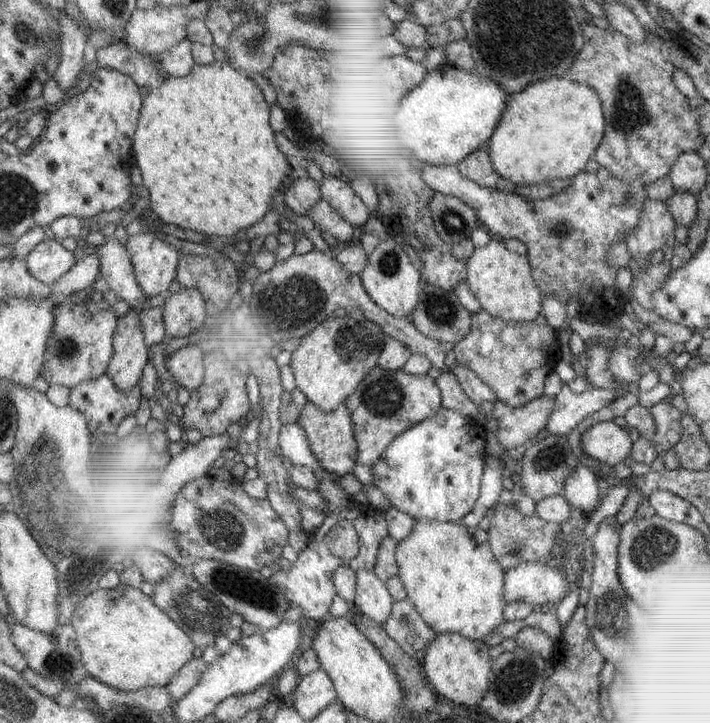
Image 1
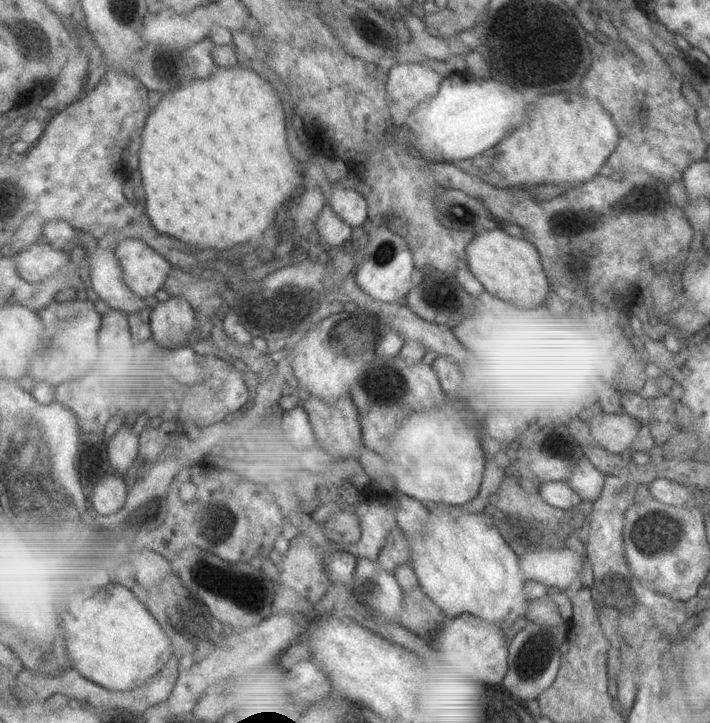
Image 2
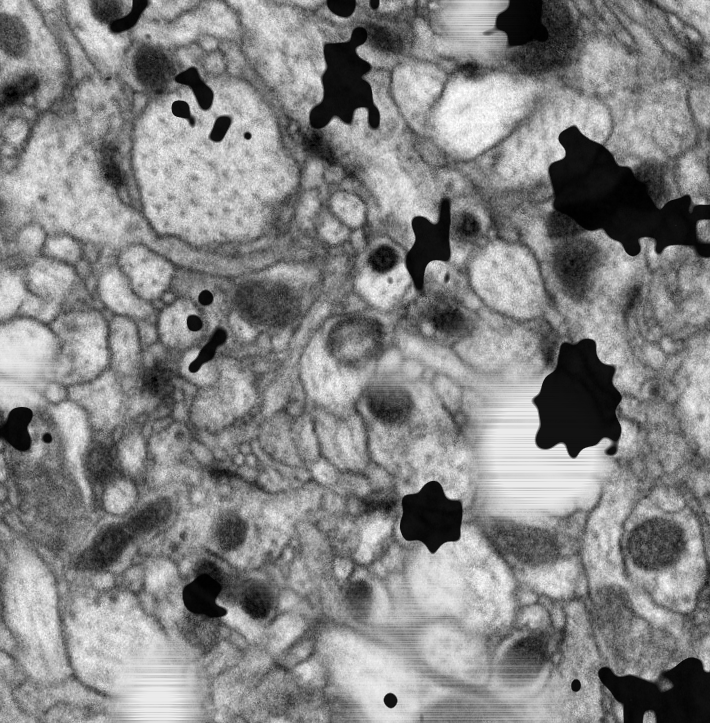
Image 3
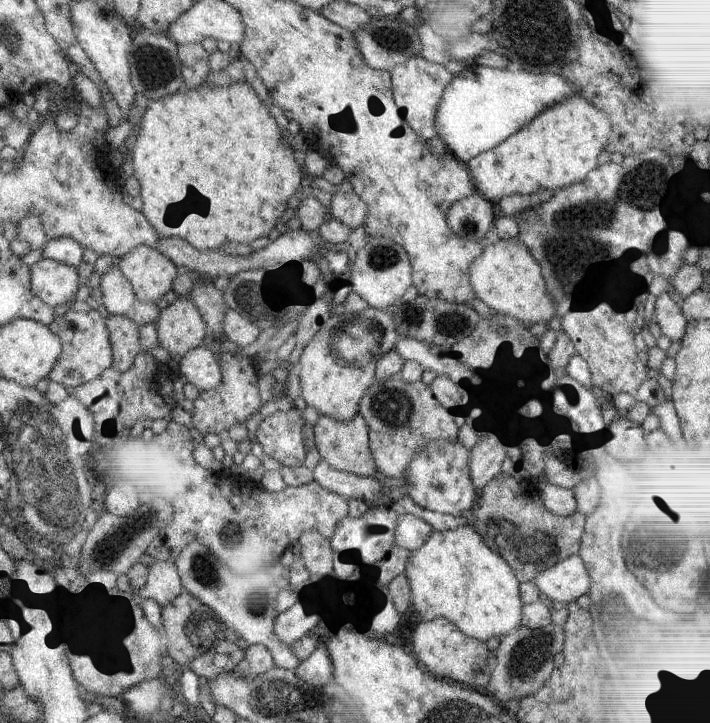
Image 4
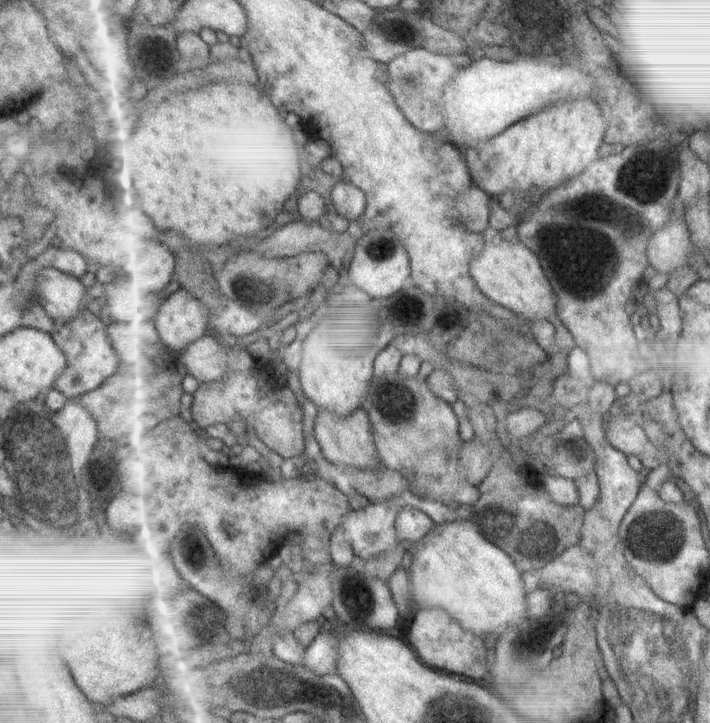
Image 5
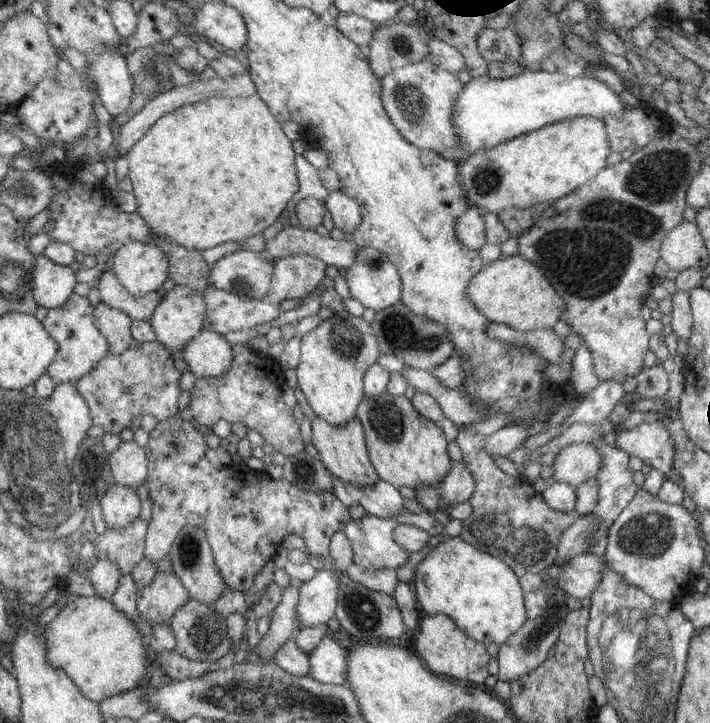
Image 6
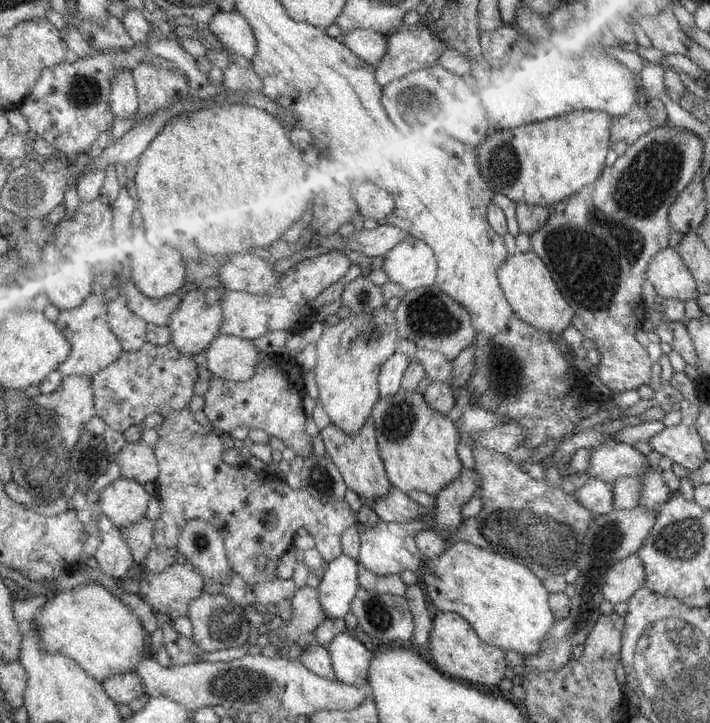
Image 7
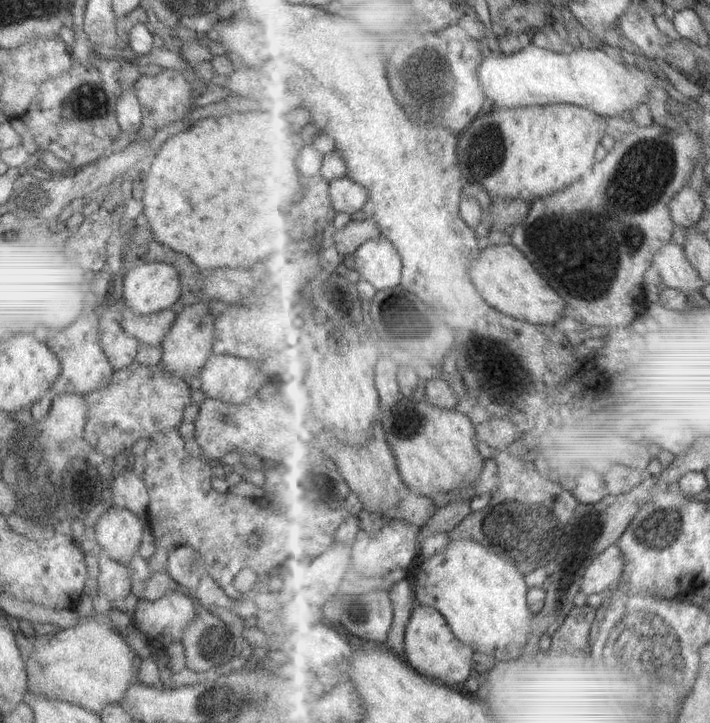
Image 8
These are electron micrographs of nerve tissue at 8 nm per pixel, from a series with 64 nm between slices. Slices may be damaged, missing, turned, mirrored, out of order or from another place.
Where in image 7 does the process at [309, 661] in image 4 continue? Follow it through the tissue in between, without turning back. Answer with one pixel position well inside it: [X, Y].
[349, 657]

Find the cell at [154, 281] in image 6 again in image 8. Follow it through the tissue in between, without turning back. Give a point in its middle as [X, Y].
[150, 288]

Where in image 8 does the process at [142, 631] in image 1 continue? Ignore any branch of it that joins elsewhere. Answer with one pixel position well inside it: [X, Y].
[85, 665]

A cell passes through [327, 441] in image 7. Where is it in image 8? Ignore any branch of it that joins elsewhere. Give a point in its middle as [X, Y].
[372, 474]

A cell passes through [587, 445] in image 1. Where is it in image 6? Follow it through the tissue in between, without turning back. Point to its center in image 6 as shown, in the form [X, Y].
[651, 442]

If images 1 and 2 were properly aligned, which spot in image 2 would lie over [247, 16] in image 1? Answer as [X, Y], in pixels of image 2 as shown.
[270, 17]

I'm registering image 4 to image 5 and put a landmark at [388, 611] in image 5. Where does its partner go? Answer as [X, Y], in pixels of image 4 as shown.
[389, 620]

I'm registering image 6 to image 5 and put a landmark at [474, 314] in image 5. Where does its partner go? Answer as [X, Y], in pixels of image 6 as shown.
[465, 333]

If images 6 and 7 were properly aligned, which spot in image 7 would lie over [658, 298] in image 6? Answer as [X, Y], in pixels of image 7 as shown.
[651, 321]

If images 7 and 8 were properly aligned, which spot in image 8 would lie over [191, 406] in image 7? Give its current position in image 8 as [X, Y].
[181, 429]

